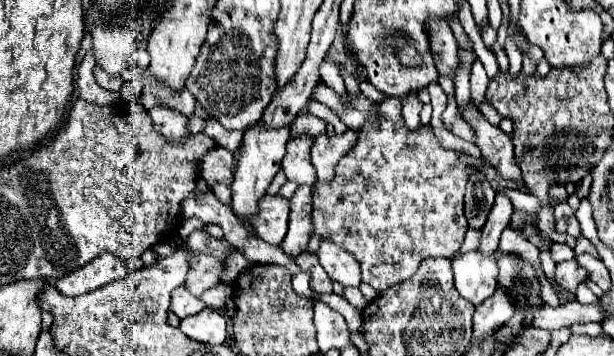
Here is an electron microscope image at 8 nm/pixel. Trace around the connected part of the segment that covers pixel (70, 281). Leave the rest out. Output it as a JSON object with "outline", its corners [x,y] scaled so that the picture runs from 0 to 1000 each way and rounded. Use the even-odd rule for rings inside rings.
{"outline":[[[164,711],[158,728],[145,733],[138,750],[96,784],[93,812],[109,834],[125,834],[125,829],[155,817],[174,795],[194,789],[207,767],[210,767],[210,750],[204,744],[200,728],[194,728],[191,716]]]}

